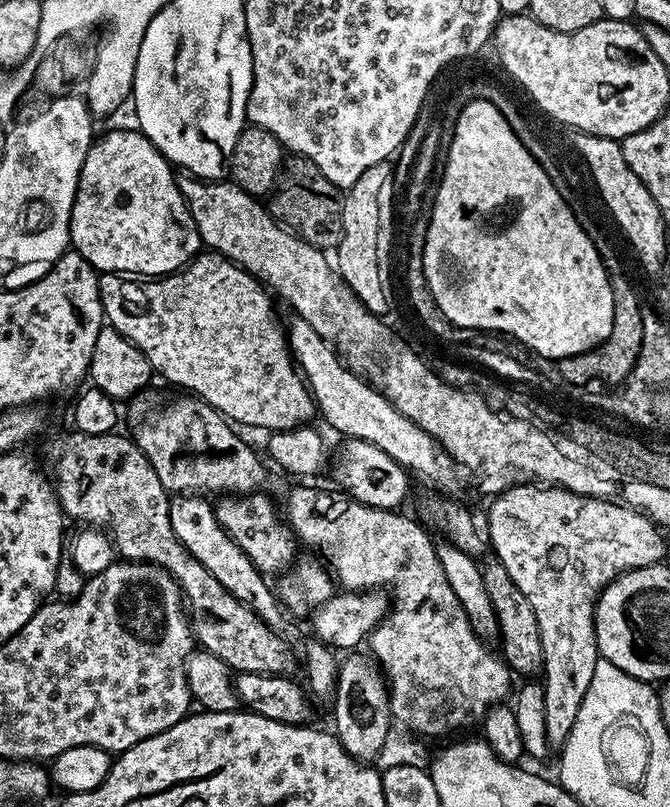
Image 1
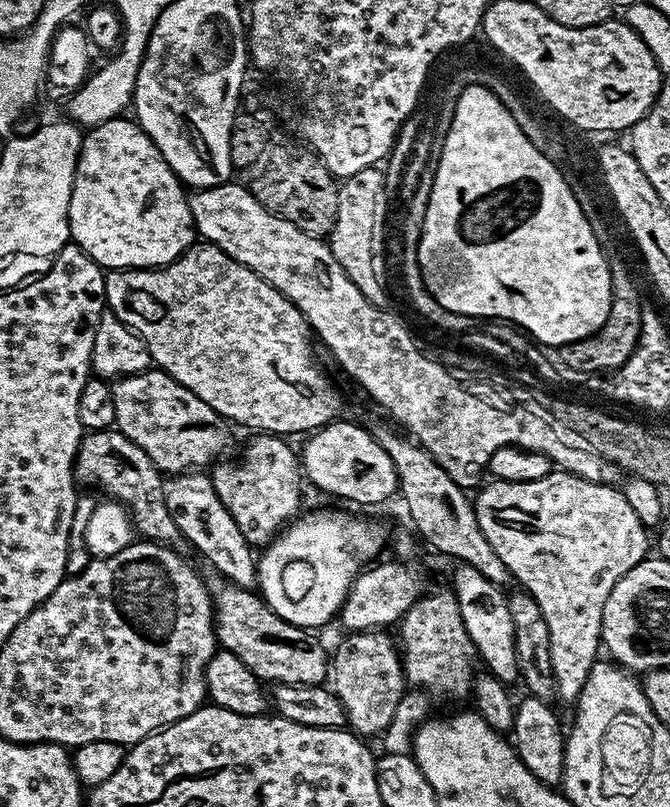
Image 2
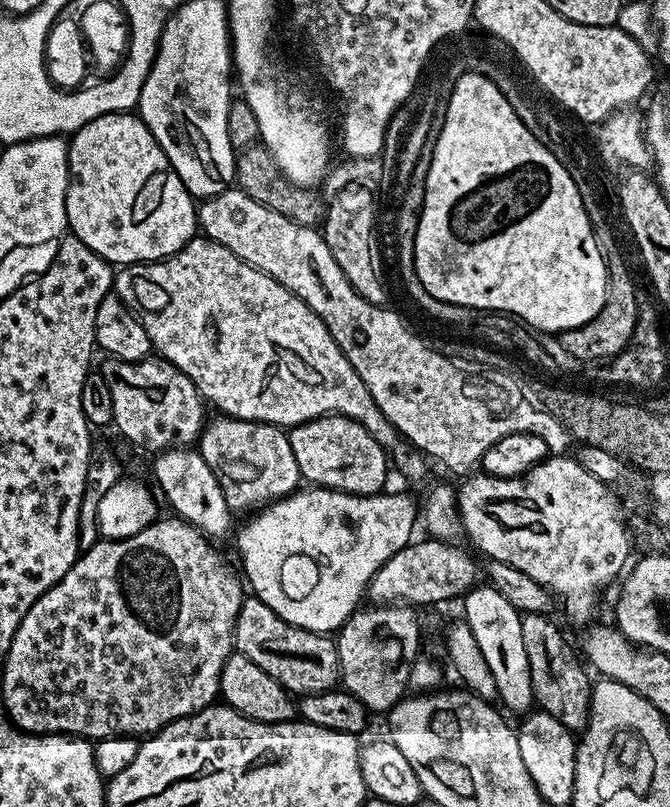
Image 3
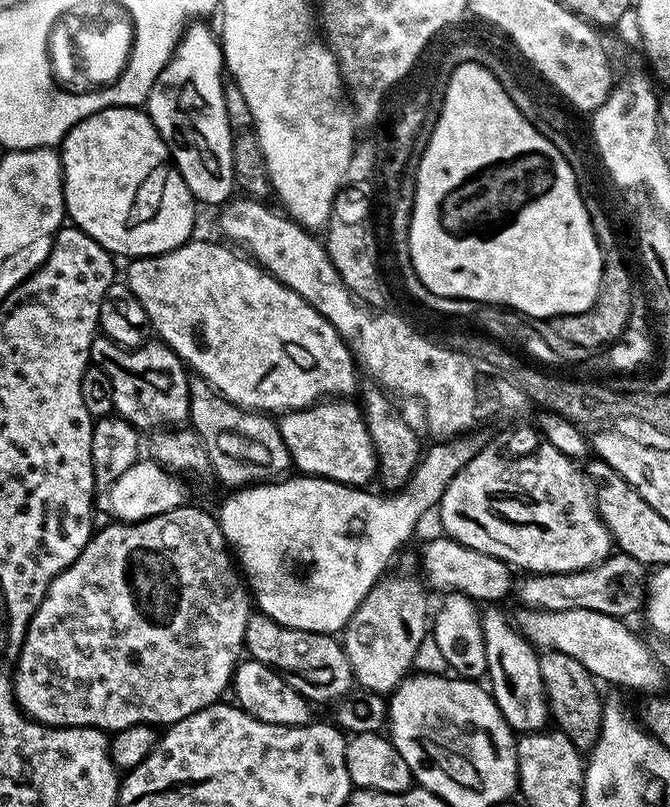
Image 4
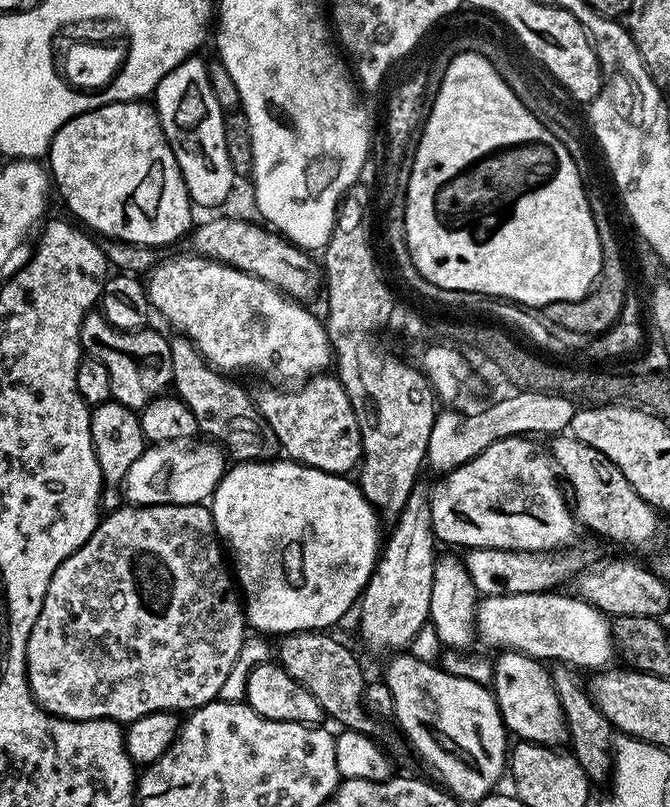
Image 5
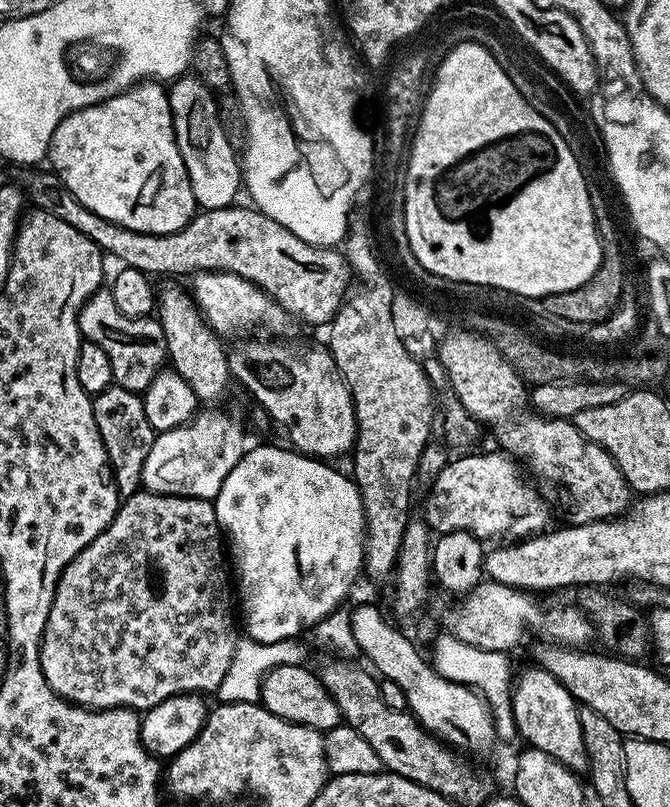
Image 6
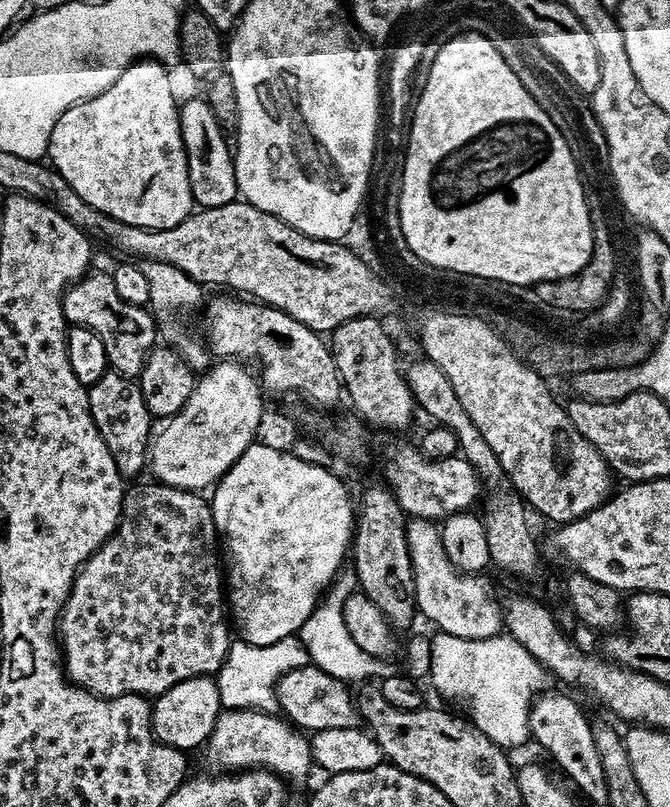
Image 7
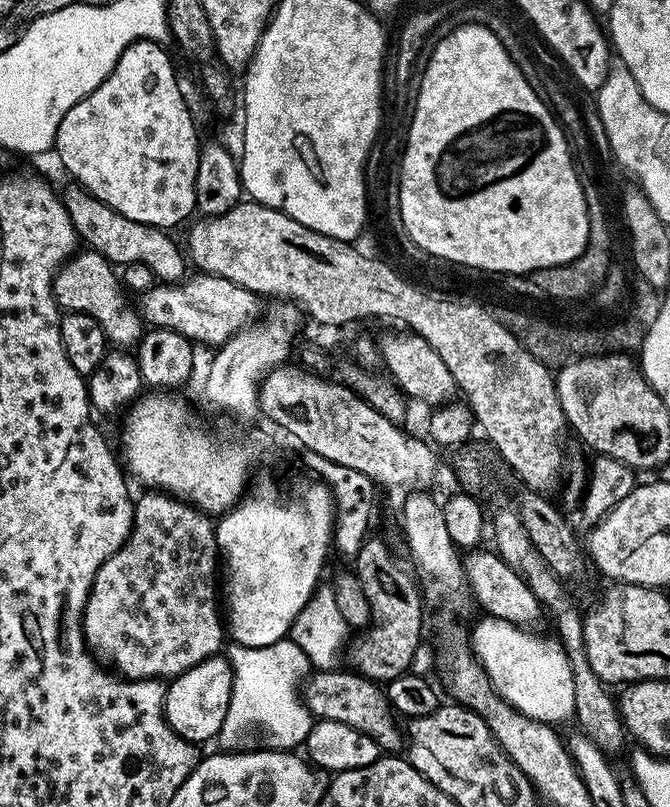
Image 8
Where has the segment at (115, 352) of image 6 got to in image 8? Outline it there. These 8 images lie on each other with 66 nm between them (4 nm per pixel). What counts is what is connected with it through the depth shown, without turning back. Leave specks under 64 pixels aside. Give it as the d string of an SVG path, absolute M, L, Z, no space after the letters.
M80 250L64 261L52 280L52 293L64 312L90 314L90 318L94 318L94 322L102 326L109 345L117 349L135 349L146 331L146 324L141 319L137 305L135 303L132 305L127 300L129 297L122 287L117 269L109 264L102 254L91 250Z

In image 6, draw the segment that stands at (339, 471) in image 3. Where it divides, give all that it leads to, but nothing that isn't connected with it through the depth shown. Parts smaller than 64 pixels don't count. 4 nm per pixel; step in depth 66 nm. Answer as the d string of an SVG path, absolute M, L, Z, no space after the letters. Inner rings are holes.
M244 344L240 352L232 352L228 358L228 370L233 381L236 380L268 411L268 416L276 424L284 427L288 435L287 443L297 452L313 458L332 458L353 451L356 442L355 410L349 388L340 377L338 366L327 347L312 348L305 356L292 357L292 352L284 348L280 352L280 369L275 372L268 363L276 356L276 352L268 344ZM276 376L280 379L280 392L271 392Z

